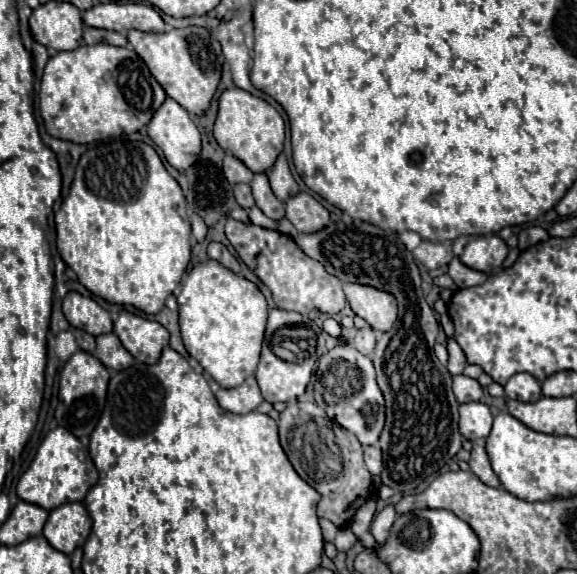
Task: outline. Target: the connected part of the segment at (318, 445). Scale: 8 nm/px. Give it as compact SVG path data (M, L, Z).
M289 403L279 417L279 441L281 447L285 451L285 455L289 457L293 469L299 473L299 477L311 485L315 491L321 493L321 501L317 505L317 515L329 519L333 525L337 527L345 527L351 523L353 515L357 513L357 509L369 499L371 495L371 473L365 469L363 463L363 447L357 441L357 437L353 437L353 433L349 433L347 429L343 429L341 425L337 425L337 421L329 419L327 413L315 405L315 403Z

